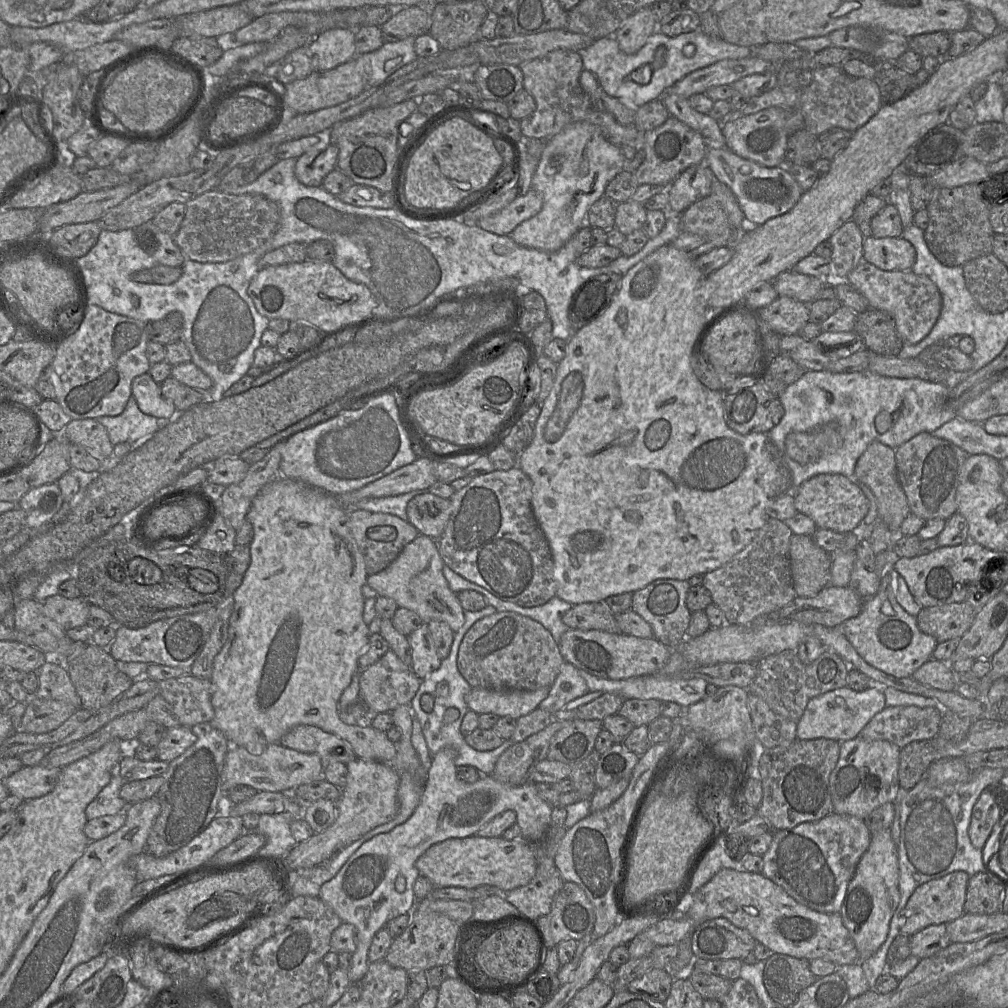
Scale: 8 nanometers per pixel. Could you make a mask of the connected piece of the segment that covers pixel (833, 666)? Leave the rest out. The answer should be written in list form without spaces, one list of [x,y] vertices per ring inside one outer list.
[[[786,650],[764,658],[759,662],[757,675],[747,687],[747,690],[750,694],[757,695],[763,699],[776,714],[798,723],[810,699],[848,685],[849,670],[850,666],[832,651],[826,650],[814,662],[805,665],[797,656],[797,651]]]

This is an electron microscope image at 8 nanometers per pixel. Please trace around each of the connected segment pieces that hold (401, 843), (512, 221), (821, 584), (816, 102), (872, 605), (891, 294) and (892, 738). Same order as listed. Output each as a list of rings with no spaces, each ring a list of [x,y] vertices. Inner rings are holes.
[[[445,747],[434,754],[424,782],[420,802],[409,819],[391,831],[377,834],[365,841],[349,857],[340,871],[321,886],[319,898],[333,909],[342,922],[353,924],[357,929],[357,947],[352,953],[352,964],[349,970],[350,983],[360,980],[366,974],[370,963],[368,951],[374,935],[391,919],[413,911],[416,903],[413,886],[420,875],[415,863],[430,846],[449,838],[465,838],[476,835],[478,830],[496,815],[506,810],[515,811],[516,823],[521,829],[521,838],[529,842],[539,842],[551,825],[553,806],[538,795],[536,783],[527,781],[519,786],[510,786],[495,780],[491,775],[484,775],[473,783],[465,782],[457,776],[456,756],[456,750],[451,747]],[[399,875],[402,875],[406,880],[406,888],[401,893],[395,889],[395,882]]]
[[[533,189],[516,197],[508,206],[479,221],[481,229],[490,233],[507,236],[522,222],[537,215],[543,206],[542,197]]]
[[[792,534],[790,564],[793,588],[797,596],[815,597],[829,586],[832,555],[819,547],[812,536]]]
[[[825,66],[813,70],[813,79],[803,88],[799,106],[805,129],[820,136],[832,128],[855,132],[865,125],[882,106],[879,88],[874,79],[853,78],[841,66]]]
[[[894,569],[885,572],[877,594],[864,599],[860,613],[840,624],[839,628],[856,652],[869,665],[897,678],[911,678],[917,669],[932,658],[938,642],[934,637],[921,632],[917,624],[917,617],[908,614],[896,601],[894,579],[897,575]]]
[[[863,260],[848,274],[847,283],[867,299],[870,308],[891,315],[905,345],[915,345],[923,340],[940,316],[942,297],[939,289],[930,278],[917,275],[912,270],[883,271]]]
[[[890,706],[877,713],[860,732],[866,740],[884,740],[901,749],[911,742],[938,735],[943,709],[940,707]]]

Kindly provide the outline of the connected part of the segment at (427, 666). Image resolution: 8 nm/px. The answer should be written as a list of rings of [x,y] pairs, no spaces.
[[[423,623],[408,636],[411,646],[412,671],[420,679],[424,679],[441,665],[435,644],[427,623]]]

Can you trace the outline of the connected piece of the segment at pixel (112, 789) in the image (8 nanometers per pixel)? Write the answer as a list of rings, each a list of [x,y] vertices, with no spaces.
[[[117,768],[113,771],[110,782],[86,807],[87,820],[124,812],[128,806],[128,803],[120,797],[124,783]]]

